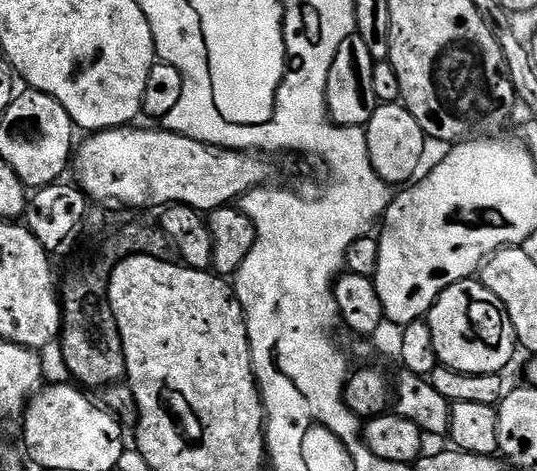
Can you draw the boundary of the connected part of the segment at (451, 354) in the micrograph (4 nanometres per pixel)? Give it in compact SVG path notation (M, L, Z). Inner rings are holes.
M475 278L463 279L446 288L428 312L426 322L430 325L430 333L434 333L437 360L458 373L499 375L518 352L510 317L500 306L498 297Z

